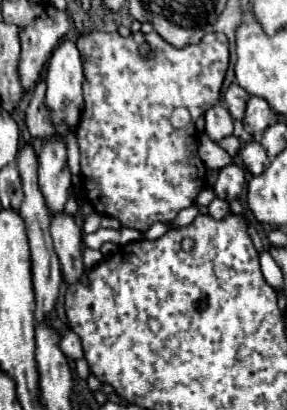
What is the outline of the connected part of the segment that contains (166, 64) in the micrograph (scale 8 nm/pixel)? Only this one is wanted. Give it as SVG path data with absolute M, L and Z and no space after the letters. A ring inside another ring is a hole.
M85 33L77 39L83 57L85 107L77 125L80 173L87 200L99 215L115 217L123 227L147 231L153 223L169 223L177 213L195 203L197 193L207 185L207 167L197 153L195 119L209 107L219 103L221 85L229 67L229 39L223 33L205 33L205 37L187 47L173 47L153 33L133 33L121 37L119 33ZM147 41L155 49L153 59L139 55L139 45ZM175 107L185 107L191 113L191 123L185 129L175 129L169 121Z

